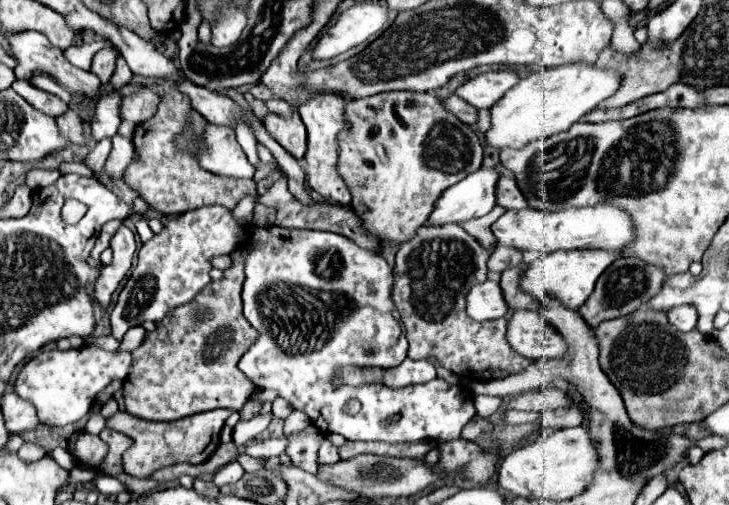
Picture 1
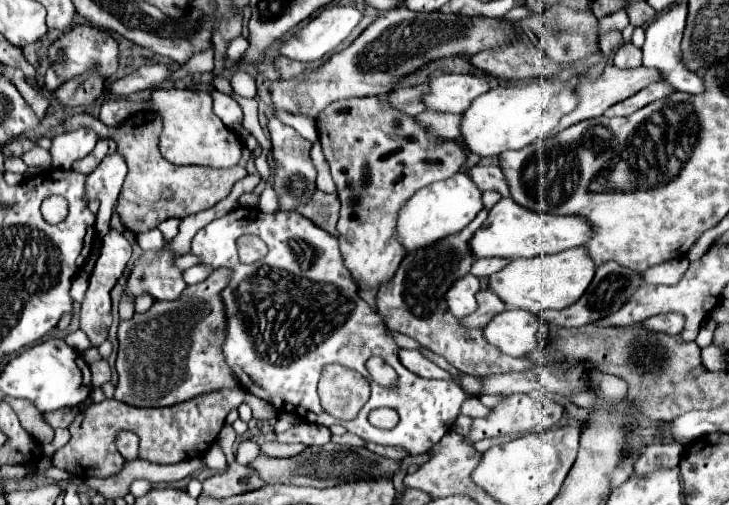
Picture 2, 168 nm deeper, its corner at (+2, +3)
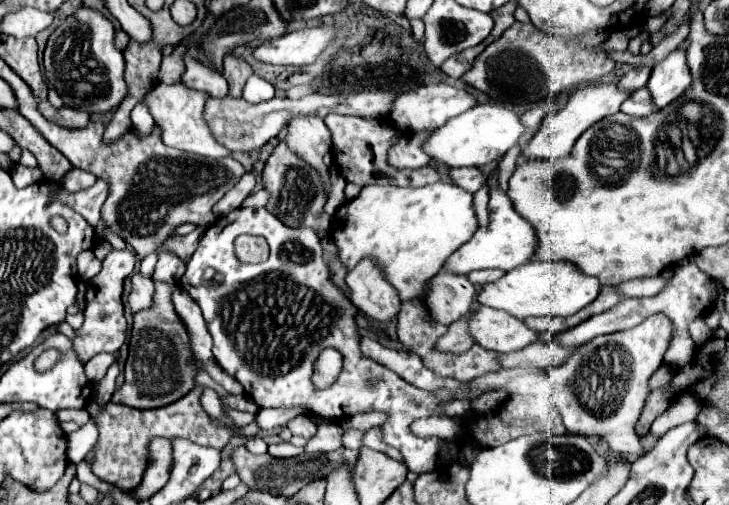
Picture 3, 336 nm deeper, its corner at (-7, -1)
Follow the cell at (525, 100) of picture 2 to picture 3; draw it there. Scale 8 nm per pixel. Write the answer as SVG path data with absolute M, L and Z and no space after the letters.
M488 101L468 109L466 113L436 129L424 143L424 151L432 157L434 163L444 163L448 167L484 167L498 163L508 149L518 145L524 133L526 125L522 123L522 115L518 111L506 107L500 101Z

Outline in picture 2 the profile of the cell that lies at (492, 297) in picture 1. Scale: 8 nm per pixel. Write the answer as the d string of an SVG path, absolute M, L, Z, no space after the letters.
M465 275L459 281L455 281L455 285L451 285L451 289L447 291L447 307L449 313L453 313L453 317L465 317L469 313L473 313L477 309L477 295L479 291L479 279L473 275Z

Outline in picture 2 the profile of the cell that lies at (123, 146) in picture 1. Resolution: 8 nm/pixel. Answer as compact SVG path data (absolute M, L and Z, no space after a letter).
M119 153L107 155L97 165L97 169L87 175L85 201L89 203L97 199L101 203L101 235L109 231L109 219L111 219L113 205L117 201L125 175L127 175L127 165Z

